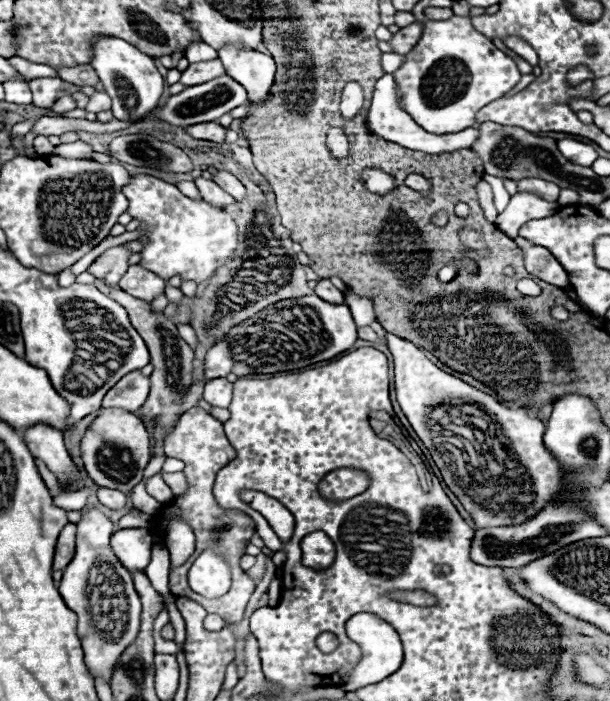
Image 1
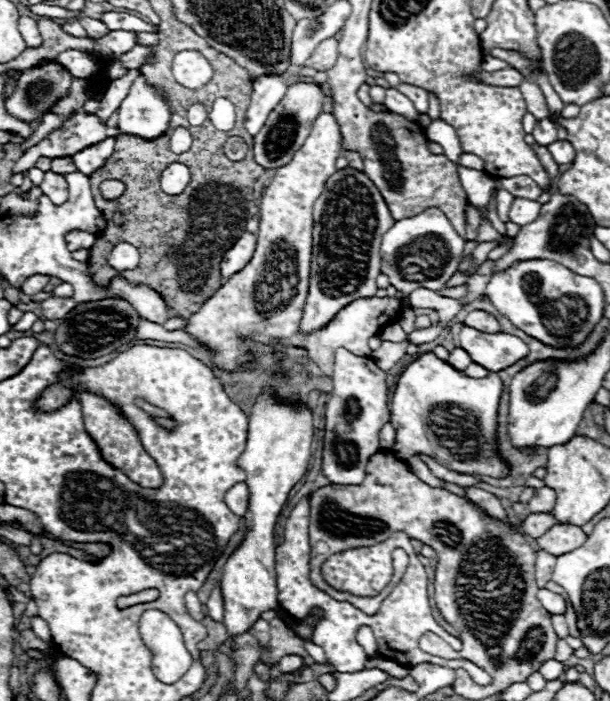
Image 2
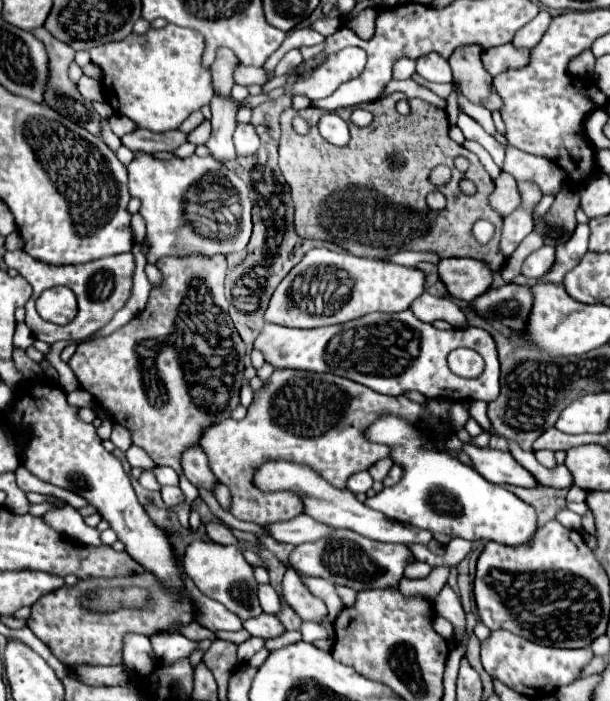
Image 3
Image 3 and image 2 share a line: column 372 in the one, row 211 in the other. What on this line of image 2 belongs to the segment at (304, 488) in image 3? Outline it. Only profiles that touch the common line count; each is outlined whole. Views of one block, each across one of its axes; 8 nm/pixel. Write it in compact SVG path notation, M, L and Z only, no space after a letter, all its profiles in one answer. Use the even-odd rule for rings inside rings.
M516 198L512 208L510 208L510 222L514 224L530 224L538 218L540 204L536 200L526 200L526 198Z

